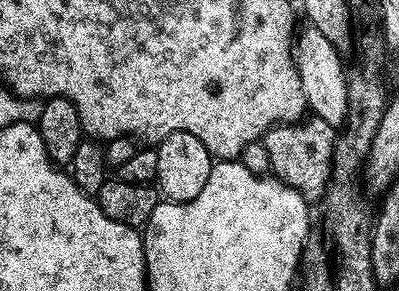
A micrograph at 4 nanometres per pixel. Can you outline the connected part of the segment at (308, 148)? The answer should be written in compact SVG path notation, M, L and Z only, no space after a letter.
M313 114L295 124L273 126L262 137L269 155L271 175L298 190L305 200L319 201L328 190L328 178L332 175L332 151L337 135L335 127Z

